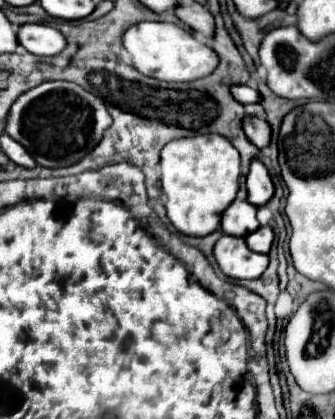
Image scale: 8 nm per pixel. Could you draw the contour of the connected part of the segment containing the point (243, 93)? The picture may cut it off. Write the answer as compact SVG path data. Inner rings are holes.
M236 84L230 88L232 96L240 102L240 104L252 104L252 102L260 102L260 96L258 96L258 90L256 88L250 88L248 84Z

